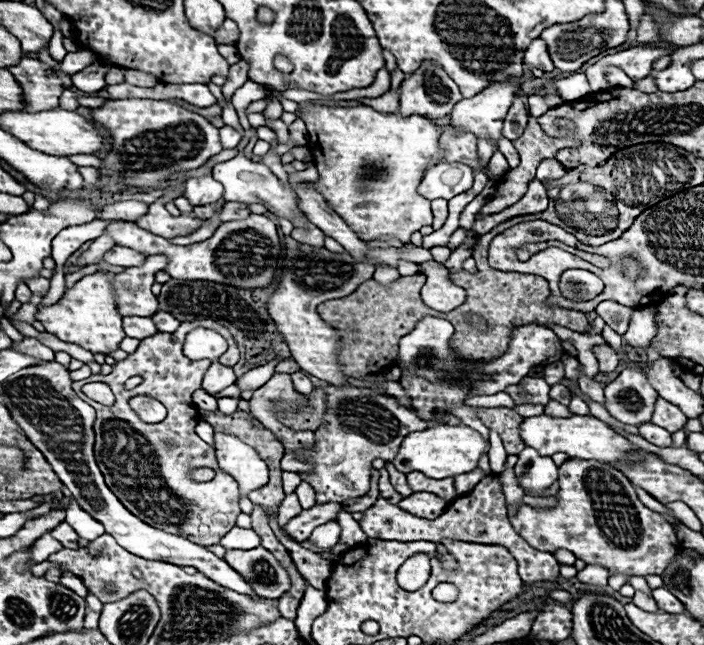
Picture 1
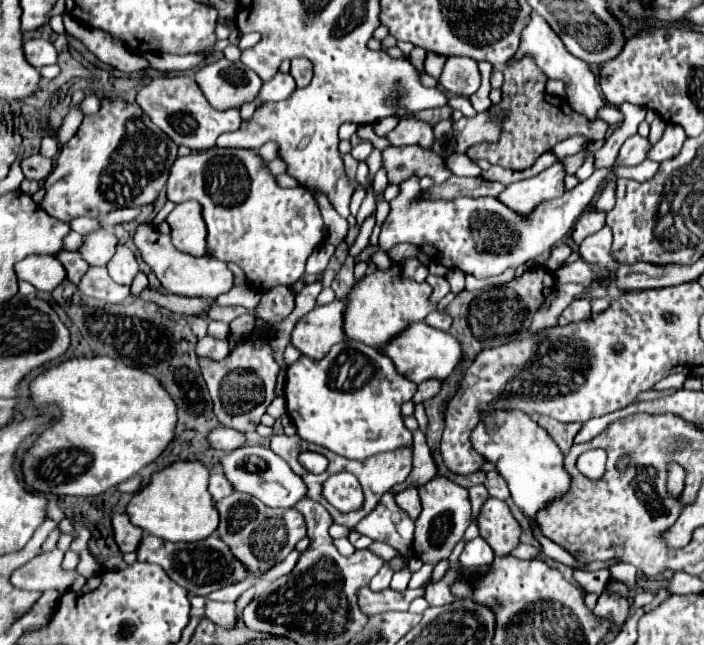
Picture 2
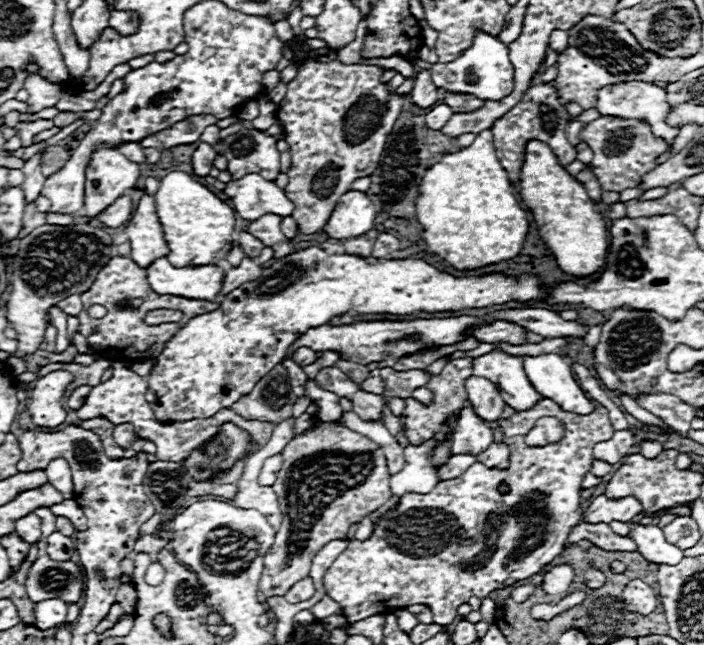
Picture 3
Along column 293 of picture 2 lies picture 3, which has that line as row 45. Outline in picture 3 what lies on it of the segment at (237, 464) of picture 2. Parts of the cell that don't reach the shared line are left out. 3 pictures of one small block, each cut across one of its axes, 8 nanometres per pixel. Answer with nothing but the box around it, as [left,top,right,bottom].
[416,32,514,100]

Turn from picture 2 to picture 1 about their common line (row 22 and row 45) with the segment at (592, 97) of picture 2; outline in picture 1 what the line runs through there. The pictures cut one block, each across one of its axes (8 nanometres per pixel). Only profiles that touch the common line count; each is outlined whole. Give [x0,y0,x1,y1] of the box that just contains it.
[524,38,556,72]

